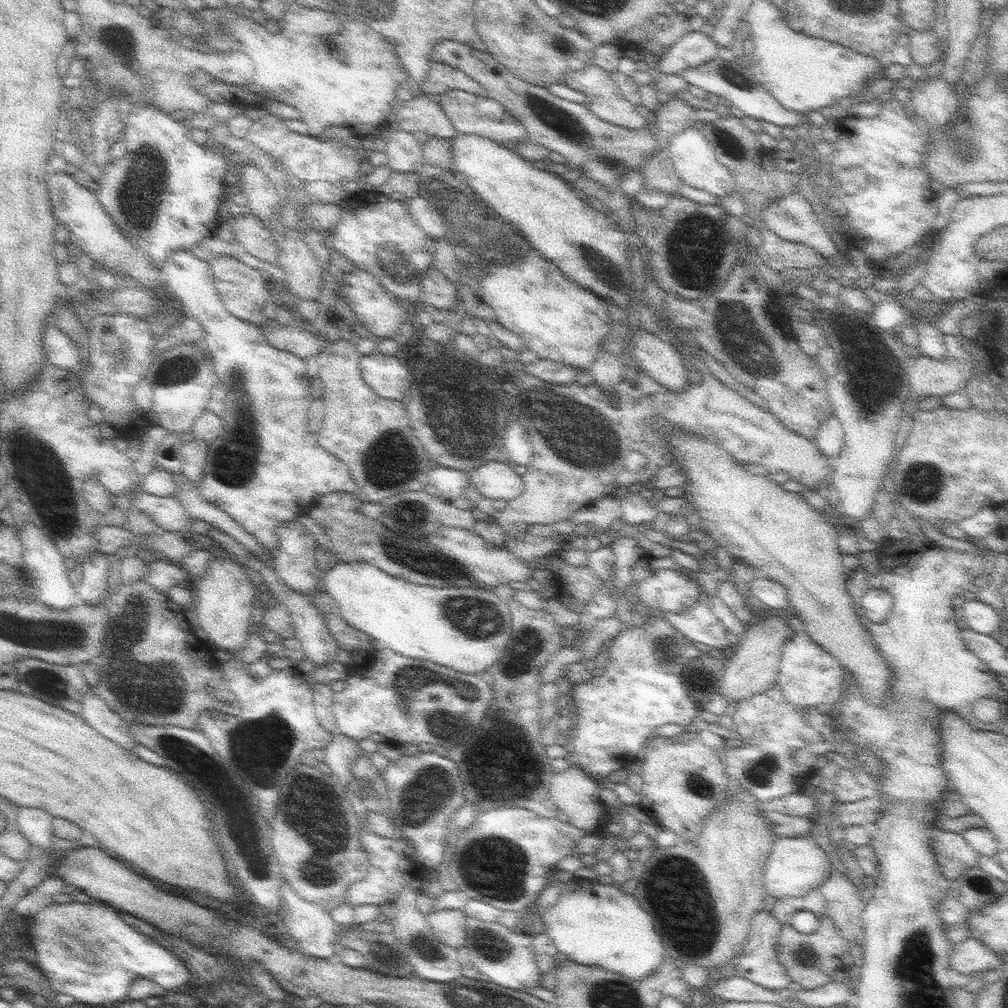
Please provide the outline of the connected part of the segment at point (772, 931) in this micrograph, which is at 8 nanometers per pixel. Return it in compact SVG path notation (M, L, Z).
M763 908L761 912L757 912L753 916L749 940L741 948L741 956L737 958L739 964L733 970L735 976L743 976L743 978L747 978L747 980L751 980L751 982L755 982L755 984L759 984L763 988L769 988L769 990L787 990L793 984L793 980L789 978L787 970L783 968L783 964L777 958L775 946L777 946L777 936L781 934L779 928L781 928L781 924L775 918L775 914L769 912L769 908Z

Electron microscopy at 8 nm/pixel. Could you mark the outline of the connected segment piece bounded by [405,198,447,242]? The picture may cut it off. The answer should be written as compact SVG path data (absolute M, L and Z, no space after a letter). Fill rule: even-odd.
M411 198L405 202L407 206L407 212L411 214L411 218L415 222L419 222L417 226L427 234L427 238L431 240L439 240L439 238L445 238L445 232L447 232L447 222L443 220L441 212L435 210L427 198Z

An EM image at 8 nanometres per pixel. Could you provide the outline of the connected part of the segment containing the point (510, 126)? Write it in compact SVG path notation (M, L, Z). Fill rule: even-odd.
M447 90L445 94L437 96L437 102L441 104L443 112L451 120L457 134L477 134L477 136L489 138L497 144L507 144L509 140L525 142L525 138L527 138L527 130L525 130L523 122L513 118L503 104L499 104L497 100L493 100L489 96L475 96L465 90Z

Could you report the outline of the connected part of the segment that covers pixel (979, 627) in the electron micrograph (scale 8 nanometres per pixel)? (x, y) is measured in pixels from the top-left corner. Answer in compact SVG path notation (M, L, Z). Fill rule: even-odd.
M977 598L971 600L971 602L963 602L961 604L963 608L963 616L965 616L965 622L971 630L979 632L979 634L993 634L997 632L999 628L1003 628L1001 624L1001 616L997 610L993 610L989 604L983 604L979 602Z

